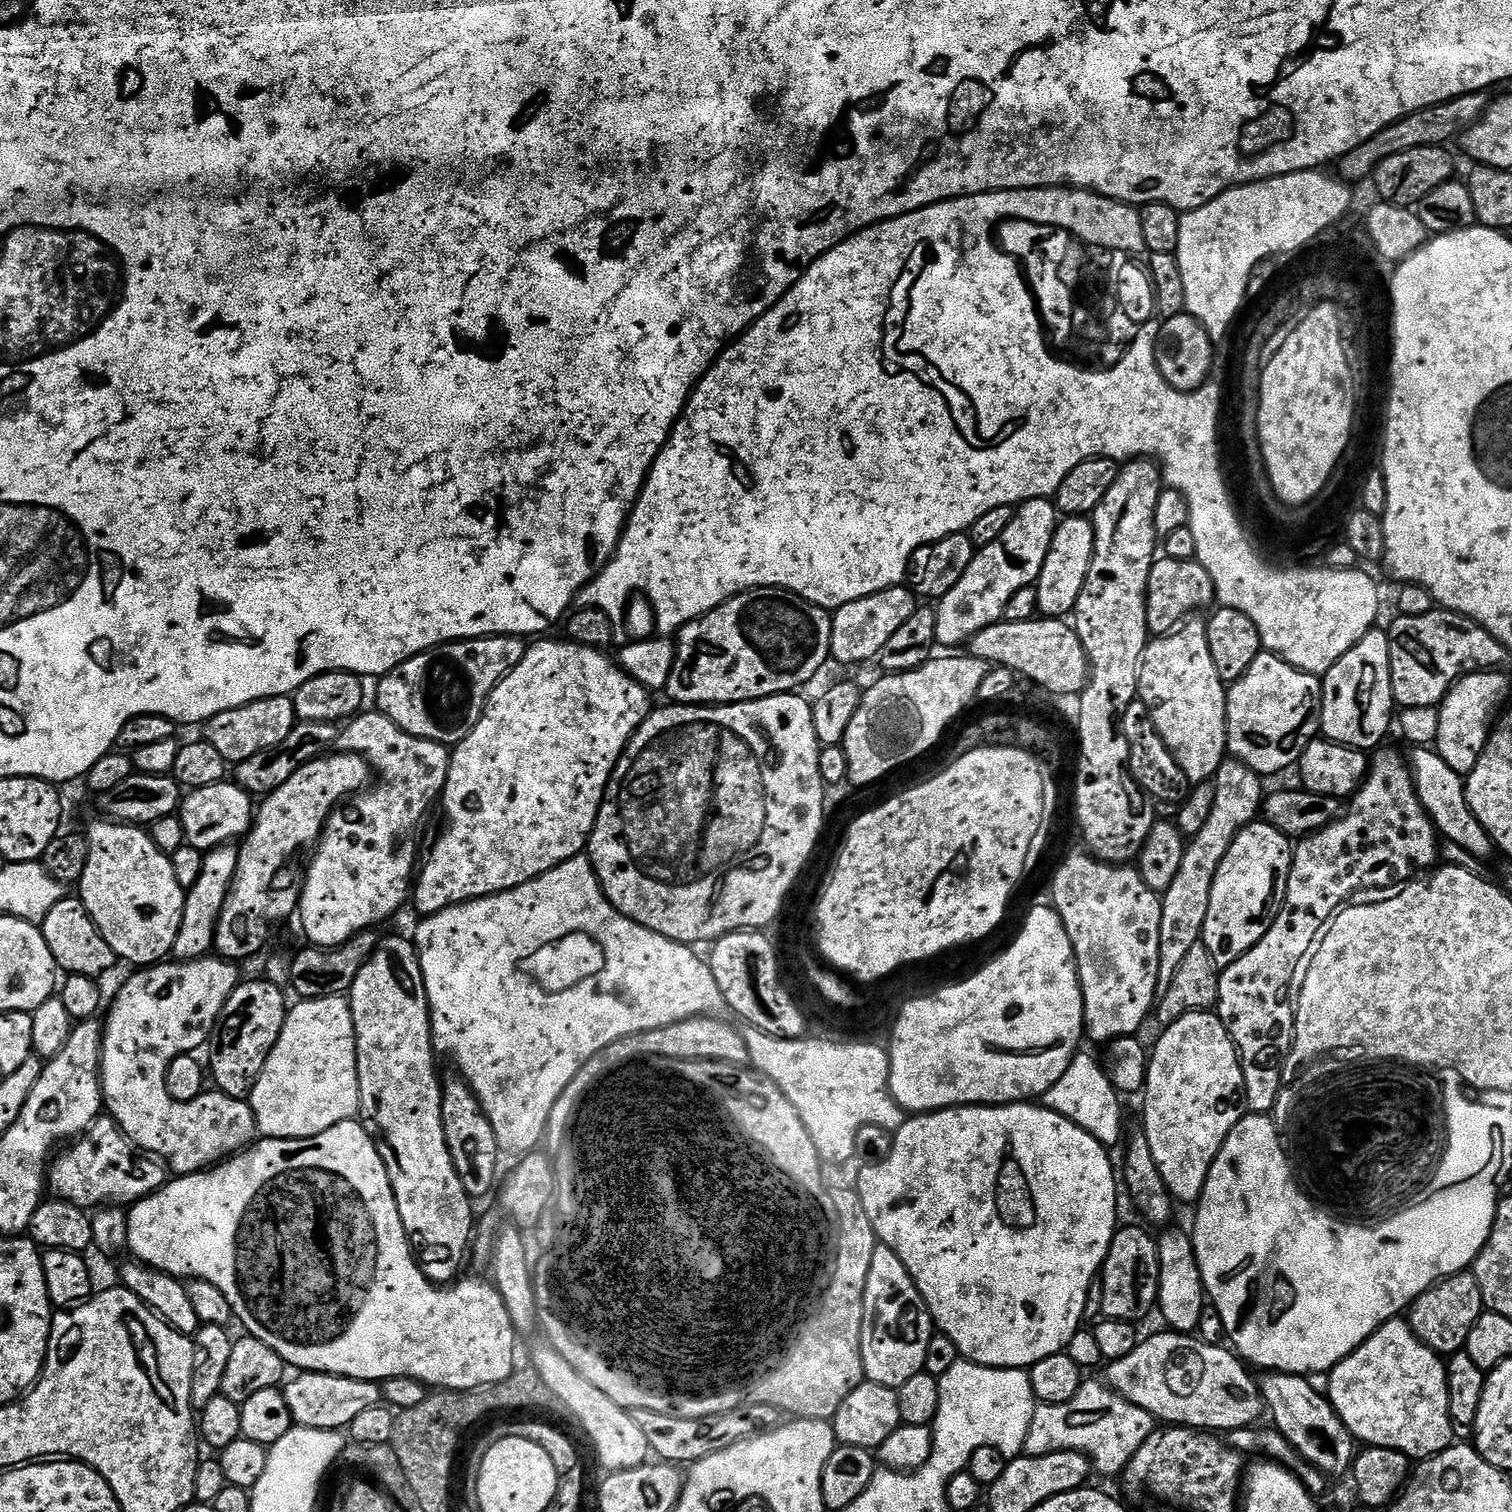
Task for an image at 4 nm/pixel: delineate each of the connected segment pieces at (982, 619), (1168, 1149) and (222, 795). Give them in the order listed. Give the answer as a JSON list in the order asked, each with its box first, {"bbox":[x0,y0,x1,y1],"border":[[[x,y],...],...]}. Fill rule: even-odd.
[{"bbox":[934,498,1057,649],"border":[[[1048,498],[1025,500],[1013,511],[1010,526],[1006,526],[1006,530],[1002,530],[1002,534],[998,534],[990,546],[979,549],[966,574],[958,578],[958,586],[939,597],[934,609],[936,644],[941,649],[959,649],[956,648],[959,644],[967,645],[985,626],[1004,620],[1006,602],[1010,602],[1018,590],[1033,587],[1040,577],[1046,554],[1052,548],[1057,523],[1056,505]]]},{"bbox":[1142,1011,1246,1206],"border":[[[1215,1011],[1191,1012],[1178,1022],[1163,1029],[1160,1041],[1150,1052],[1148,1062],[1148,1080],[1144,1083],[1144,1124],[1142,1131],[1150,1142],[1150,1151],[1154,1153],[1154,1162],[1162,1182],[1166,1182],[1173,1201],[1189,1206],[1195,1205],[1206,1186],[1210,1166],[1222,1150],[1230,1130],[1246,1115],[1244,1099],[1244,1068],[1240,1064],[1240,1053],[1230,1038],[1226,1026]]]},{"bbox":[178,782,254,854],"border":[[[221,782],[214,786],[193,788],[181,799],[178,815],[187,844],[207,854],[216,848],[239,841],[252,831],[254,797],[238,787],[235,782]]]}]

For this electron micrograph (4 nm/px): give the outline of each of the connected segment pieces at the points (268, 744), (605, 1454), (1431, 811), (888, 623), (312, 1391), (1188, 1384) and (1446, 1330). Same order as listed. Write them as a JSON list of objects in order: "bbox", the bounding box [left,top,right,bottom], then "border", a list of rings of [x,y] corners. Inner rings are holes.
[{"bbox":[203,696,298,765],"border":[[[271,696],[258,702],[250,702],[241,708],[226,710],[203,725],[203,735],[222,754],[222,758],[233,765],[241,764],[246,758],[262,750],[270,750],[290,734],[298,721],[296,708],[292,705],[292,696]]]},{"bbox":[531,1346,650,1472],"border":[[[551,1346],[543,1347],[533,1350],[531,1371],[538,1373],[542,1382],[546,1382],[548,1389],[558,1397],[566,1412],[568,1408],[569,1414],[584,1427],[584,1432],[592,1439],[596,1456],[605,1464],[605,1469],[621,1472],[645,1463],[650,1456],[646,1434],[642,1434],[642,1430],[634,1423],[631,1411],[618,1406],[618,1402],[613,1402],[611,1398],[606,1398],[598,1386],[586,1382],[586,1378],[582,1378],[582,1374],[578,1374],[578,1370],[574,1370],[574,1366],[570,1366],[570,1362],[558,1354],[558,1350]]]},{"bbox":[1411,746,1494,862],"border":[[[1416,746],[1411,751],[1412,781],[1421,800],[1421,806],[1425,808],[1425,814],[1432,820],[1437,833],[1444,840],[1457,843],[1462,850],[1468,851],[1479,862],[1486,862],[1491,858],[1492,852],[1494,853],[1494,845],[1482,822],[1478,822],[1478,818],[1470,810],[1465,777],[1450,770],[1440,753],[1431,747]]]},{"bbox":[831,586,918,664],"border":[[[908,586],[887,588],[866,598],[858,598],[858,602],[846,602],[846,606],[837,608],[831,613],[831,659],[837,660],[840,664],[864,664],[867,660],[875,661],[886,646],[886,642],[910,621],[917,607],[918,597]]]},{"bbox":[282,1371,382,1430],"border":[[[301,1371],[297,1376],[300,1376],[297,1380],[289,1379],[282,1391],[286,1406],[290,1406],[292,1411],[293,1421],[301,1427],[342,1430],[351,1425],[351,1417],[362,1414],[362,1410],[377,1407],[382,1400],[382,1388],[376,1382],[348,1380],[344,1376],[325,1376],[322,1372]]]},{"bbox":[1106,1330,1265,1434],"border":[[[1163,1330],[1149,1340],[1141,1339],[1135,1350],[1126,1354],[1126,1358],[1111,1361],[1107,1365],[1106,1383],[1112,1391],[1126,1398],[1134,1406],[1146,1410],[1157,1421],[1168,1426],[1183,1426],[1197,1430],[1207,1430],[1213,1434],[1229,1434],[1240,1429],[1251,1429],[1256,1419],[1265,1415],[1264,1399],[1260,1396],[1259,1383],[1247,1372],[1245,1361],[1235,1351],[1219,1348],[1216,1344],[1207,1344],[1204,1340],[1195,1340],[1192,1334],[1181,1334]]]},{"bbox":[1406,1270,1485,1358],"border":[[[1465,1270],[1457,1276],[1445,1276],[1433,1288],[1427,1288],[1412,1303],[1406,1319],[1423,1344],[1439,1352],[1441,1357],[1447,1358],[1453,1356],[1455,1352],[1464,1351],[1464,1343],[1466,1338],[1470,1338],[1470,1330],[1474,1330],[1474,1322],[1478,1322],[1478,1318],[1485,1310],[1482,1290],[1475,1275]]]}]

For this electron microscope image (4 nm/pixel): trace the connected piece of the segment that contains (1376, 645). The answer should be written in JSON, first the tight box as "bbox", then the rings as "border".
{"bbox":[1320,626,1394,750],"border":[[[1377,626],[1359,640],[1332,669],[1322,677],[1320,703],[1320,732],[1323,739],[1348,748],[1376,750],[1385,743],[1388,727],[1393,727],[1394,701],[1392,671],[1390,670],[1390,642],[1387,631]]]}

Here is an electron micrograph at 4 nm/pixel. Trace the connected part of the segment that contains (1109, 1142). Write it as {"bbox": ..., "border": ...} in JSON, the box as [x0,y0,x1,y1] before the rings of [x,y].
{"bbox":[1042,1051,1125,1149],"border":[[[1087,1051],[1077,1052],[1076,1057],[1070,1062],[1066,1074],[1046,1090],[1042,1097],[1043,1107],[1049,1108],[1054,1114],[1062,1114],[1070,1122],[1082,1126],[1086,1134],[1098,1138],[1098,1142],[1105,1148],[1115,1149],[1116,1143],[1125,1135],[1124,1116],[1120,1113],[1122,1097],[1114,1090],[1110,1078],[1104,1072],[1104,1065],[1099,1059],[1087,1056]]]}

